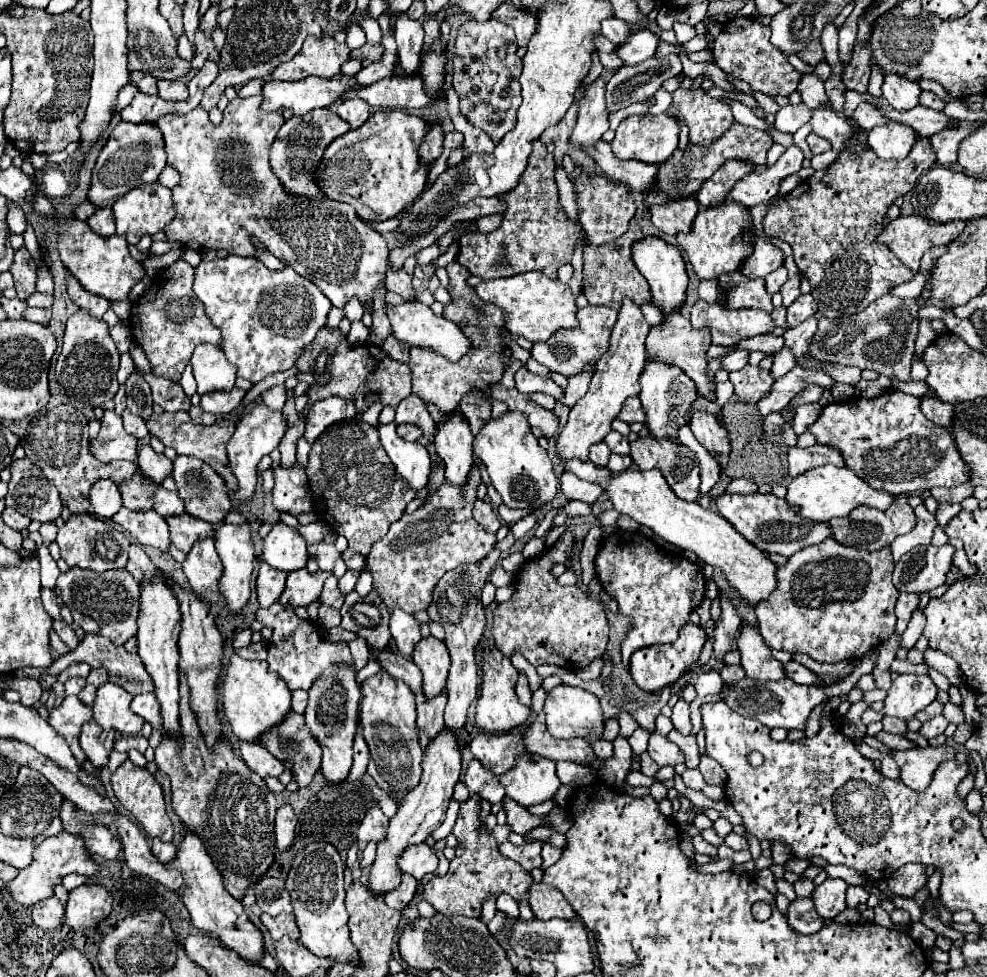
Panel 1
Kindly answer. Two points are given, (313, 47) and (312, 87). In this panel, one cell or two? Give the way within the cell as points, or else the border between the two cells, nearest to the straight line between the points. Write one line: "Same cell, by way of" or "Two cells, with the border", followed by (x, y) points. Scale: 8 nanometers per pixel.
Two cells, with the border (268, 78), (279, 81), (298, 81), (302, 80), (302, 78), (307, 78), (311, 76), (332, 79), (334, 78), (334, 76), (339, 75)

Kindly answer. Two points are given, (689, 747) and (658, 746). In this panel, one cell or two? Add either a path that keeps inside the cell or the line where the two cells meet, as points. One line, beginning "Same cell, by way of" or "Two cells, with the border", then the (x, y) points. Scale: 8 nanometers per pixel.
Two cells, with the border (666, 735), (667, 738), (671, 742), (673, 742), (673, 744), (676, 744), (683, 751), (683, 754), (685, 756), (685, 764)

